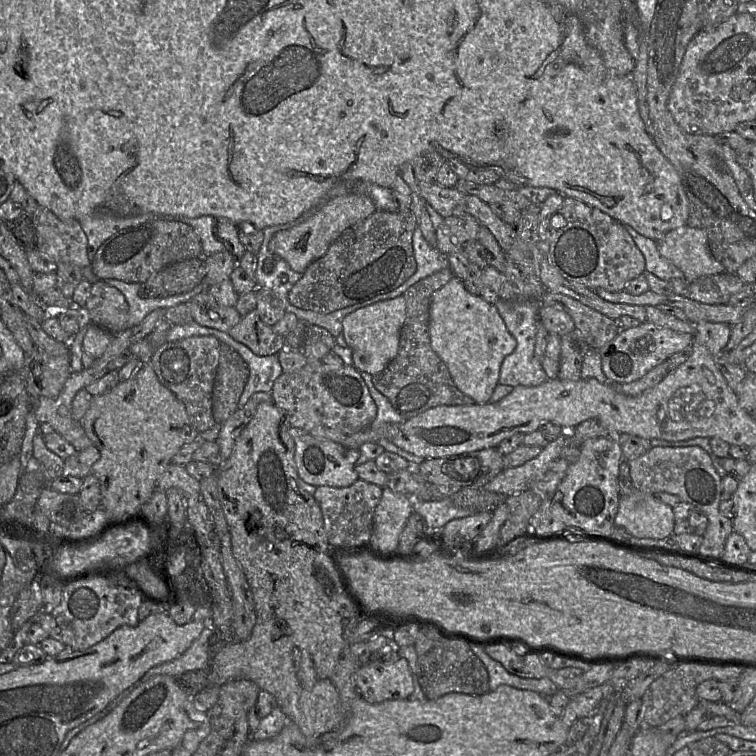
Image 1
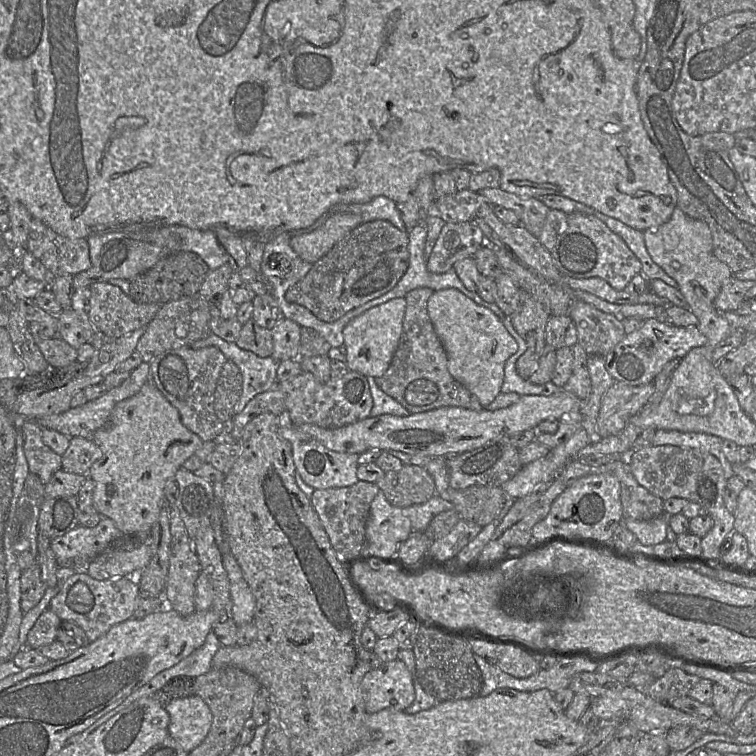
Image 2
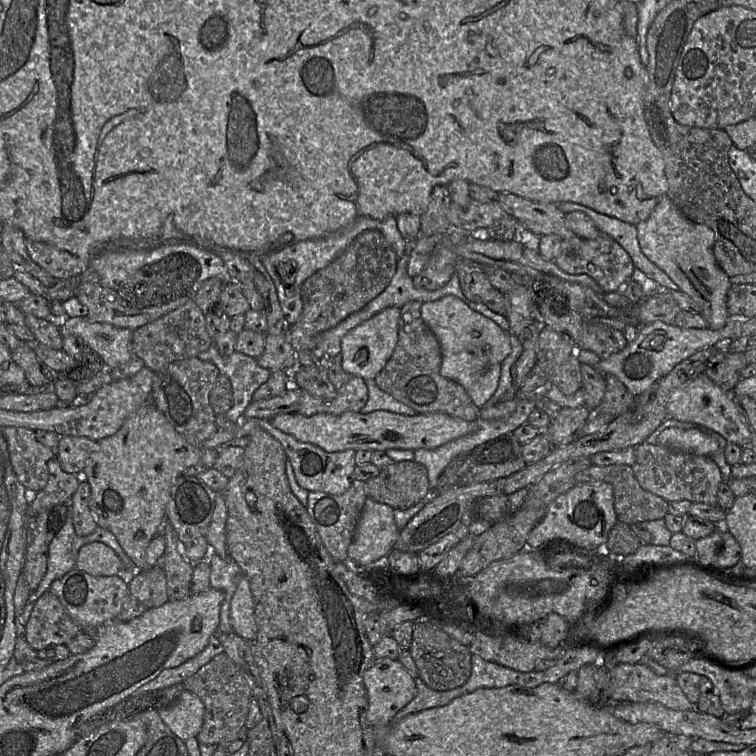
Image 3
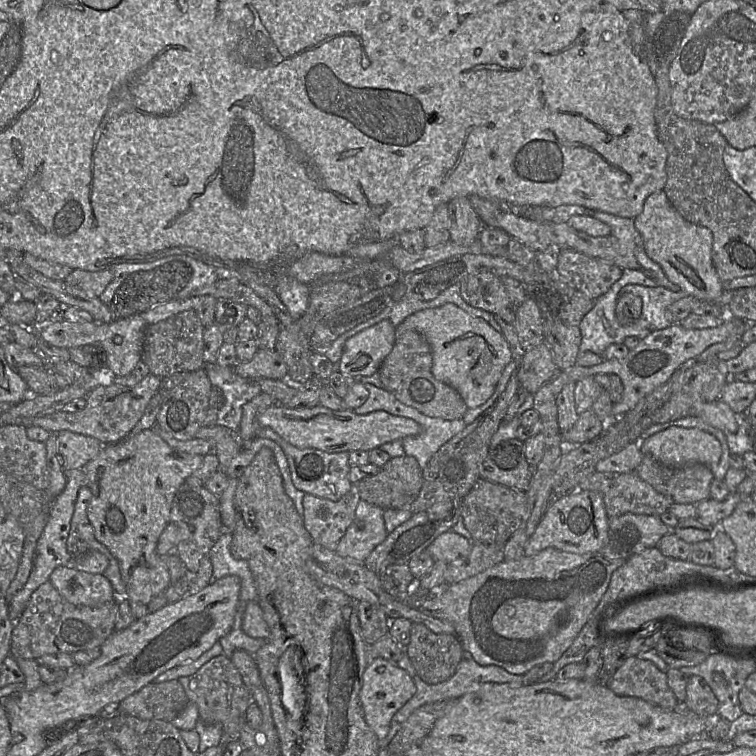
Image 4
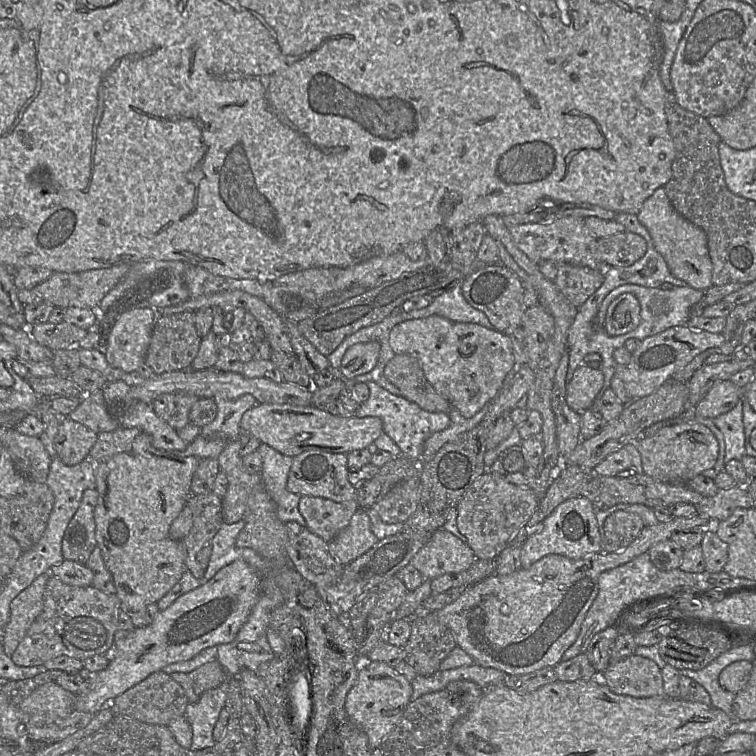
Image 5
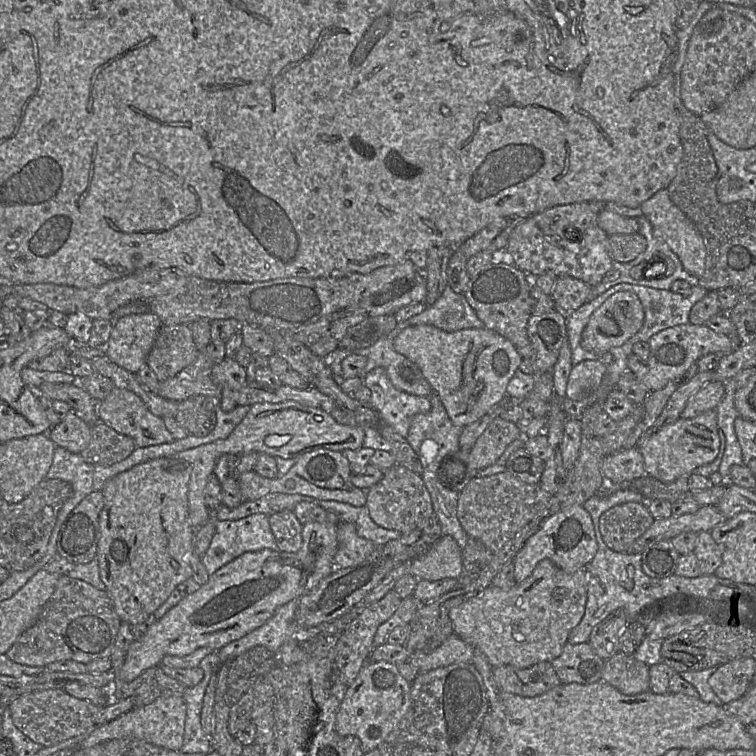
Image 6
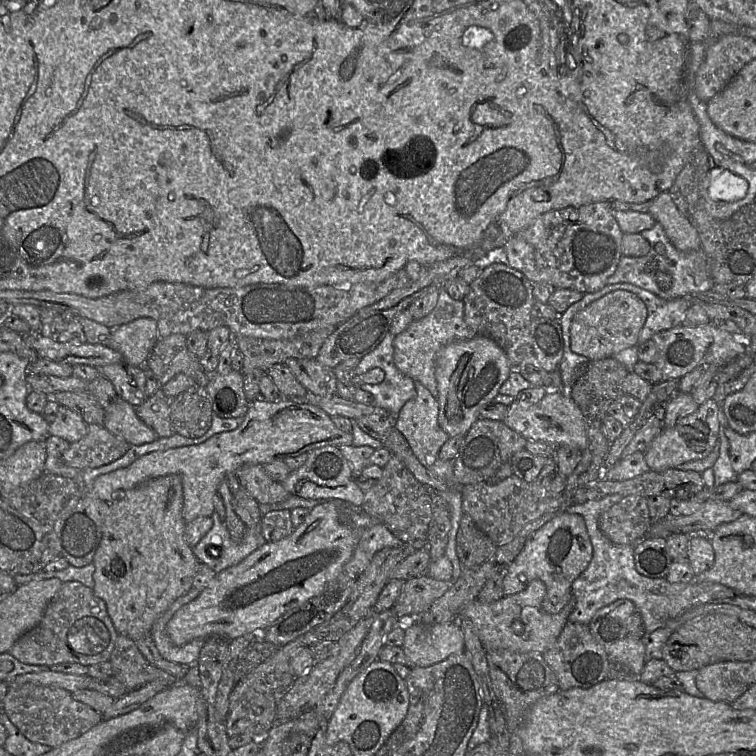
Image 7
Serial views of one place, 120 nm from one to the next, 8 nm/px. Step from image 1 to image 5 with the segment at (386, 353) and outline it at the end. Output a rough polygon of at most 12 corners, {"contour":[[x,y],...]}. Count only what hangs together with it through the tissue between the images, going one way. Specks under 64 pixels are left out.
{"contour":[[377,341],[352,345],[339,375],[353,379],[378,363]]}

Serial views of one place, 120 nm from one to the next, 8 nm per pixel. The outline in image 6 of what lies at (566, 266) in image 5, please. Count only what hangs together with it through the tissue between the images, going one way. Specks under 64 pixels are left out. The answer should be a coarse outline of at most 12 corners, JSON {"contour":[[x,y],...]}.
{"contour":[[558,275],[551,297],[571,313],[588,302],[592,286]]}

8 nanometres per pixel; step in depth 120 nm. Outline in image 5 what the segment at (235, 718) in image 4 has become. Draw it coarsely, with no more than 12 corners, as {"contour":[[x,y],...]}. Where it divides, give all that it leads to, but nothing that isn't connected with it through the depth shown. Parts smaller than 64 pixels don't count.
{"contour":[[214,660],[189,673],[170,676],[188,702],[220,686],[228,674]]}

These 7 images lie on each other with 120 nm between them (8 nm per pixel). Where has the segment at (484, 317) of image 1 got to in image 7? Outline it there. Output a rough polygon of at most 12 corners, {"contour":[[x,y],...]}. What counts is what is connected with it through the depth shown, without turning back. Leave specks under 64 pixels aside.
{"contour":[[476,335],[436,356],[439,426],[466,435],[511,373]]}

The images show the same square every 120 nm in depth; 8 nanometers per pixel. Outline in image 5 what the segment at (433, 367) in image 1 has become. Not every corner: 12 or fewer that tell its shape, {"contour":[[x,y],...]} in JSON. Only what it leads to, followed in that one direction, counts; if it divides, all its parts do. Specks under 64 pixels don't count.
{"contour":[[396,354],[384,375],[401,396],[429,412],[451,403],[429,383],[416,357]]}

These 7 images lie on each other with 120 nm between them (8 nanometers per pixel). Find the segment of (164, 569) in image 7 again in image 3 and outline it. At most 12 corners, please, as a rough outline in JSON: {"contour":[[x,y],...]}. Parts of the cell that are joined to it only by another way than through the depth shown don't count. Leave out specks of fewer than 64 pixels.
{"contour":[[155,404],[100,440],[80,482],[137,571],[200,461]]}

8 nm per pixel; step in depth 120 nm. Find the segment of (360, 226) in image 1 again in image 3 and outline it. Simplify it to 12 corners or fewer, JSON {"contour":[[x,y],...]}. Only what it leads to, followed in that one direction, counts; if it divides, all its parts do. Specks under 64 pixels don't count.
{"contour":[[366,230],[304,281],[287,330],[298,365],[318,335],[381,294],[396,252]]}

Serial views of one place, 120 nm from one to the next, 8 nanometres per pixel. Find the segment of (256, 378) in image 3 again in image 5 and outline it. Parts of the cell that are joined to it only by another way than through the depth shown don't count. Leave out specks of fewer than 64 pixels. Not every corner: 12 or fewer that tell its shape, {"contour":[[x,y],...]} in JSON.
{"contour":[[251,394],[237,399],[213,398],[215,420],[181,457],[217,458],[241,435],[244,414],[258,401]]}

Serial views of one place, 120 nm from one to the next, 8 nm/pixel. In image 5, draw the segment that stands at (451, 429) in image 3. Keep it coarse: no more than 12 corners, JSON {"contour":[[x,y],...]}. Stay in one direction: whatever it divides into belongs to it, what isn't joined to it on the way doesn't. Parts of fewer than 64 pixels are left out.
{"contour":[[258,403],[241,420],[287,456],[372,448],[378,417]]}

